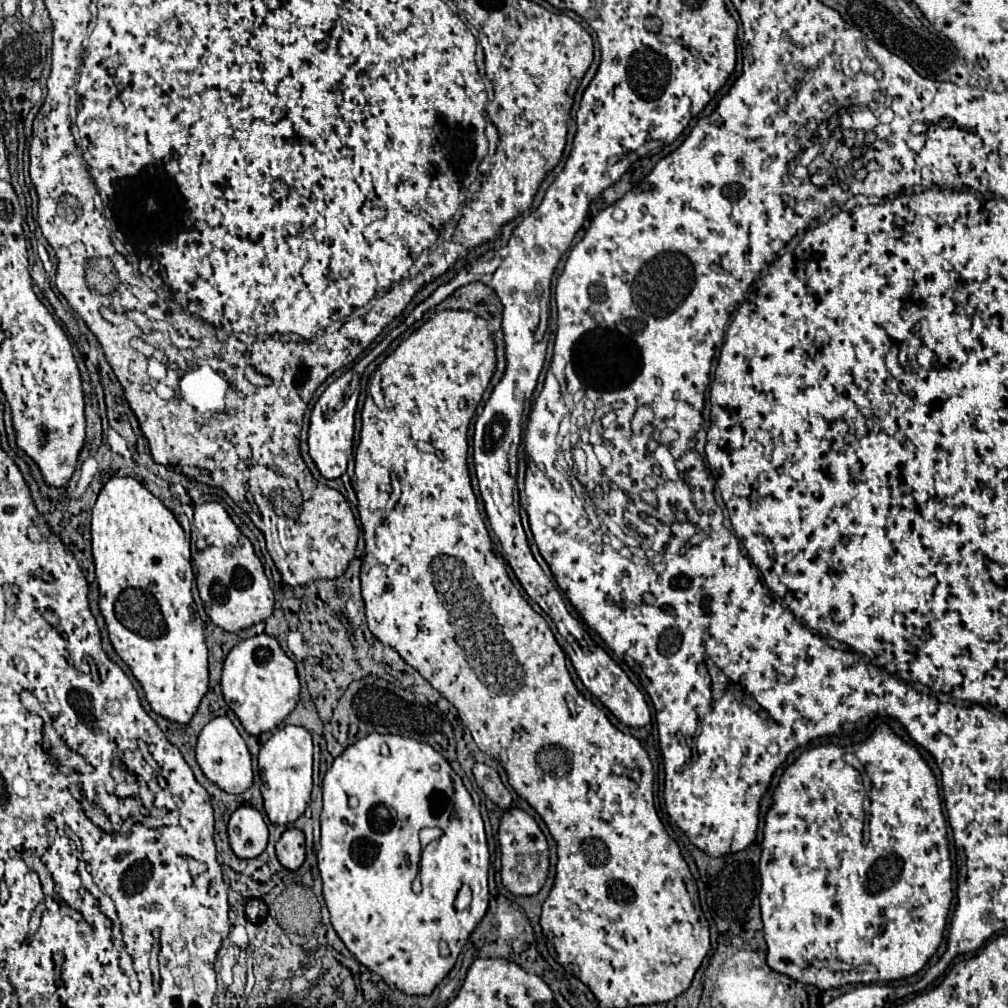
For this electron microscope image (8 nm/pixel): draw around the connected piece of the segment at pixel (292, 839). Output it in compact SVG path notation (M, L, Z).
M287 829L277 841L275 849L279 863L289 871L299 869L305 861L305 837L299 829Z

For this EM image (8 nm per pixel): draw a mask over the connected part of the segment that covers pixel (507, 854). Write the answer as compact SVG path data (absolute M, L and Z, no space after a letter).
M507 809L499 825L499 847L501 847L501 861L503 861L503 867L501 867L503 885L513 895L539 893L549 871L549 849L547 849L547 839L541 833L535 819L523 809Z

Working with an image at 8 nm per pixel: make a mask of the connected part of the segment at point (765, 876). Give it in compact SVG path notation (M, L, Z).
M887 725L877 727L877 731L865 741L865 765L867 775L871 777L871 821L869 821L869 843L865 843L863 837L863 779L857 769L846 764L843 757L845 749L837 745L821 745L813 747L799 755L799 759L785 769L779 787L773 795L773 807L765 815L765 839L763 839L763 853L759 861L759 873L761 873L761 915L763 915L763 933L767 941L767 965L783 973L795 981L815 985L819 989L831 989L831 987L843 987L851 983L889 983L903 977L911 977L917 971L925 967L929 957L937 951L943 931L947 925L947 913L951 905L951 859L949 859L949 847L947 847L947 827L941 811L941 797L937 791L937 781L925 759L919 755L919 751L901 741Z

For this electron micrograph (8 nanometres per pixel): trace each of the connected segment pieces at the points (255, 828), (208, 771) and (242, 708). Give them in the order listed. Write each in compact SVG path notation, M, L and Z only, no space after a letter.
M241 805L231 815L227 823L227 835L231 849L239 859L259 857L269 841L269 831L263 815L251 805Z
M217 717L211 719L197 739L197 763L203 771L203 775L221 787L225 793L243 793L253 783L253 769L251 769L251 755L247 751L247 745L235 725L229 721L229 717Z
M255 635L239 641L223 661L221 689L225 703L239 717L249 735L259 735L275 729L293 709L299 699L299 679L295 663L283 653L275 637Z

